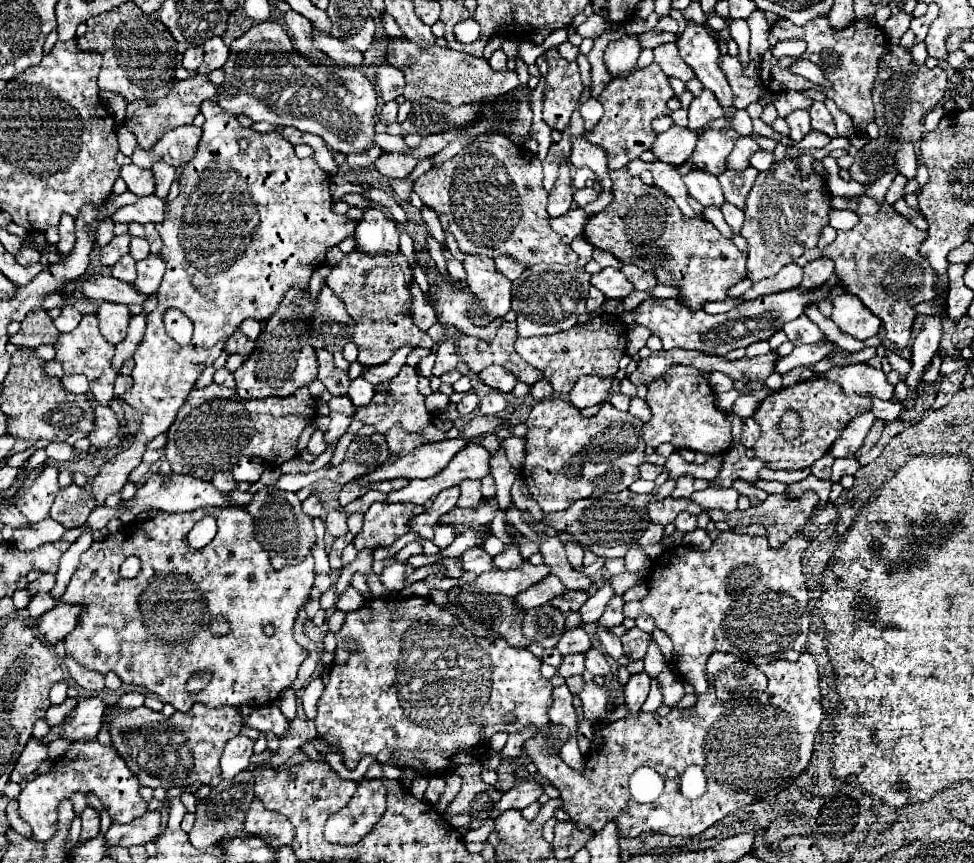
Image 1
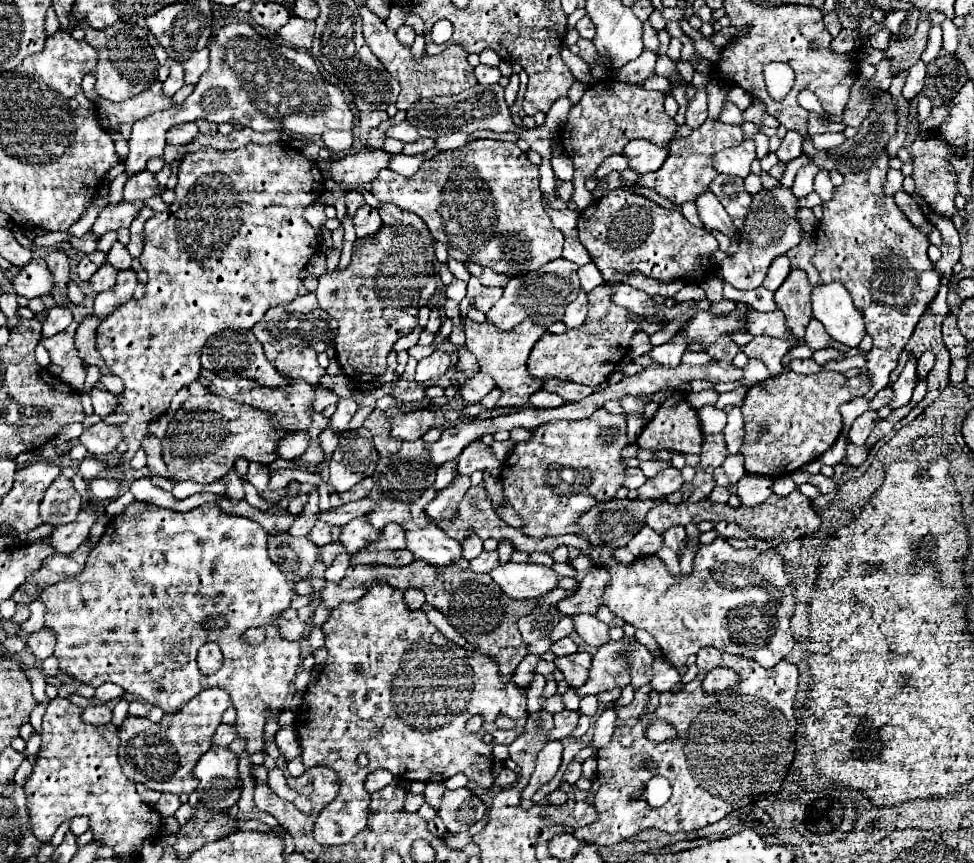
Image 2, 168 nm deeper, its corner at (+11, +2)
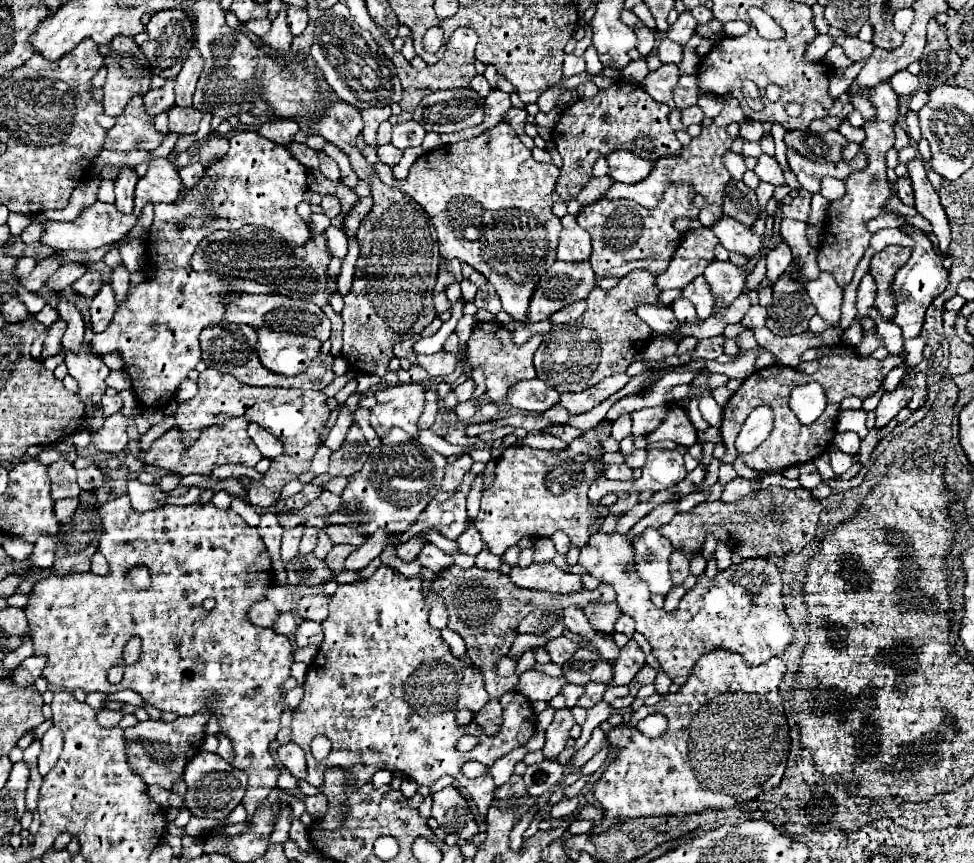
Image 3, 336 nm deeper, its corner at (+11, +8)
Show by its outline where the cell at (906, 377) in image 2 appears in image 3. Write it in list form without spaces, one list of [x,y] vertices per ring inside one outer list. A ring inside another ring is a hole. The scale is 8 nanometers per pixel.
[[[898,386],[892,392],[884,392],[878,408],[876,408],[876,428],[886,426],[892,418],[896,418],[896,414],[908,406],[910,398],[912,398],[912,390],[908,386]]]

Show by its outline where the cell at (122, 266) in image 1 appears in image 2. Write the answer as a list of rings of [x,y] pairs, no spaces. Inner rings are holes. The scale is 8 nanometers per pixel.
[[[104,264],[104,266],[90,278],[90,286],[92,286],[92,290],[94,290],[96,294],[100,294],[100,292],[104,292],[104,290],[108,290],[108,288],[114,286],[116,276],[118,276],[116,268],[112,268],[110,264]]]

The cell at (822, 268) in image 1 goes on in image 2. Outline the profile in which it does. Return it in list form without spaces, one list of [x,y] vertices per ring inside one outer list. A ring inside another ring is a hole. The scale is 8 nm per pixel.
[[[792,270],[784,280],[784,284],[774,294],[778,310],[784,312],[788,330],[796,338],[804,338],[804,330],[812,320],[810,292],[812,292],[812,286],[808,282],[806,272]]]

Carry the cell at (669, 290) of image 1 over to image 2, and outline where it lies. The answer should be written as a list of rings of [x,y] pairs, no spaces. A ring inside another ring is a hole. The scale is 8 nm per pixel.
[[[686,284],[686,286],[674,296],[674,300],[678,300],[678,302],[686,302],[686,300],[702,300],[702,298],[704,298],[704,292],[700,290],[698,284]]]

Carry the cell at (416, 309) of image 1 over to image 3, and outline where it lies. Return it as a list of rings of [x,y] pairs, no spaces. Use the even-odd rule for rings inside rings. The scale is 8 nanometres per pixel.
[[[414,334],[414,336],[410,336],[408,340],[398,342],[398,344],[394,346],[394,356],[398,356],[398,358],[408,358],[412,364],[416,364],[416,354],[412,352],[412,346],[414,346],[418,340],[420,340],[420,334]]]

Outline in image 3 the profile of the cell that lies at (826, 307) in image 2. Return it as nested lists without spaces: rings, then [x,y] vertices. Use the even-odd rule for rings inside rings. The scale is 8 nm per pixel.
[[[822,272],[818,280],[804,282],[808,288],[808,296],[812,298],[812,304],[816,306],[818,314],[828,322],[828,326],[838,328],[840,326],[840,308],[844,302],[844,290],[838,286],[832,274]]]

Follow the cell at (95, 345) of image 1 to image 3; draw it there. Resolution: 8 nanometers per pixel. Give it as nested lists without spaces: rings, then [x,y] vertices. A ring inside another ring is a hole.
[[[116,394],[116,396],[102,396],[102,400],[100,400],[100,408],[102,408],[102,412],[104,412],[104,416],[110,416],[110,414],[114,414],[114,412],[120,412],[120,408],[122,408],[122,398]]]

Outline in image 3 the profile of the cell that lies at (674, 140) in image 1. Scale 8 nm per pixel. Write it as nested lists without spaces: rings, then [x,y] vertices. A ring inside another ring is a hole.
[[[616,150],[616,152],[608,154],[606,158],[608,158],[608,164],[610,164],[610,172],[608,174],[616,182],[626,182],[626,184],[640,182],[654,168],[652,160],[640,158],[634,152],[630,152],[630,150]]]

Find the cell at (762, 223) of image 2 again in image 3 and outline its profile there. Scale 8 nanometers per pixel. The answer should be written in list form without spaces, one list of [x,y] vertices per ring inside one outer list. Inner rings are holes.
[[[716,260],[712,262],[712,266],[704,270],[704,278],[712,288],[712,294],[720,296],[724,304],[730,306],[742,294],[748,274],[742,266],[734,266],[730,260],[728,262]]]

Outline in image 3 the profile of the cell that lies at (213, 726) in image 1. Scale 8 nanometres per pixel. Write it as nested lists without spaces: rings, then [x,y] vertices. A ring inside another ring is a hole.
[[[212,710],[198,712],[194,716],[180,716],[174,722],[162,722],[162,720],[146,720],[138,722],[132,728],[126,728],[126,756],[128,764],[140,778],[150,786],[158,784],[164,790],[172,790],[178,780],[184,778],[186,764],[200,752],[204,742],[206,724],[212,718]]]

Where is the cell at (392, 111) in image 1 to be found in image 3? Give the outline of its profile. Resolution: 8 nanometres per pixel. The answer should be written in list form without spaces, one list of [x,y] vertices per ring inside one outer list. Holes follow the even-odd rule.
[[[382,106],[382,108],[366,108],[360,110],[362,120],[364,120],[364,130],[362,130],[362,138],[368,146],[376,146],[376,130],[380,126],[380,122],[388,120],[392,116],[390,106]]]

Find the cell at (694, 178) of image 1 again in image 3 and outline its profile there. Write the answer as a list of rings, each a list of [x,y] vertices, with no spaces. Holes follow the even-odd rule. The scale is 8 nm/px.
[[[720,214],[720,218],[716,220],[716,224],[710,230],[718,236],[720,244],[730,252],[754,256],[758,252],[758,248],[762,246],[762,240],[758,236],[754,236],[748,226],[736,222],[728,214]]]

